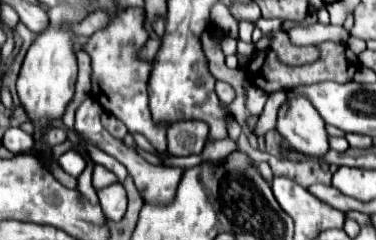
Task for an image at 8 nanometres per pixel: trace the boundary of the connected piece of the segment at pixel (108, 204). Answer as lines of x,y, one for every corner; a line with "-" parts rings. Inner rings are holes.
121,182
97,190
97,196
99,196
99,204
105,210
105,216
111,222
119,222
127,208
127,196
125,196
125,188
121,186

